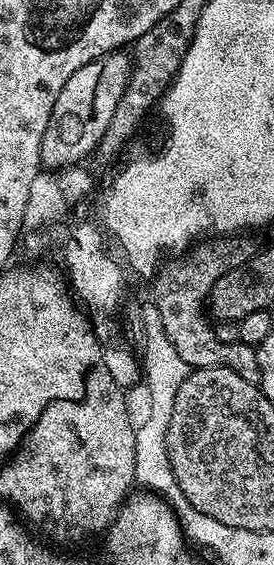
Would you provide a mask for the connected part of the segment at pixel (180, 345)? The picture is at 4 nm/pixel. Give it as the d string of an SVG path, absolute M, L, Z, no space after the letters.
M219 237L190 248L182 257L164 262L153 279L155 282L153 302L161 313L161 321L165 325L165 337L173 341L173 349L177 349L177 354L187 362L188 368L228 367L230 371L237 373L237 377L245 377L245 381L258 384L258 350L241 342L217 341L215 328L210 322L207 324L208 316L205 314L207 296L210 295L215 282L231 268L243 266L253 254L253 248L249 244L238 243L235 239L238 238Z

